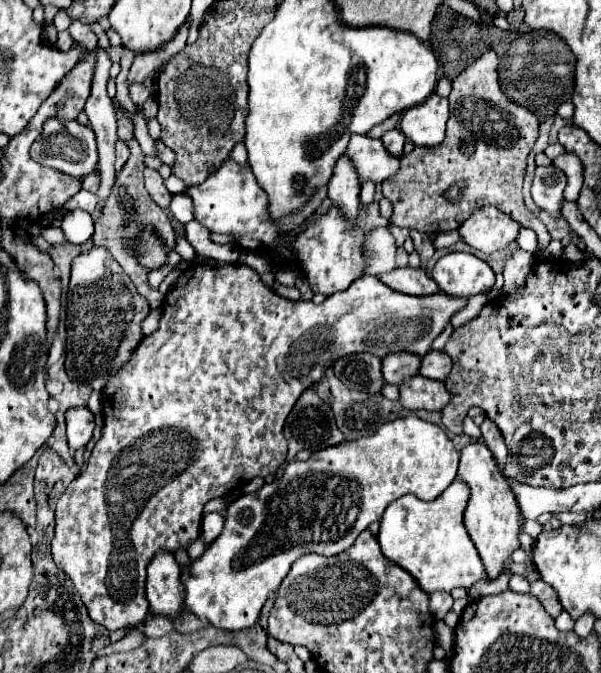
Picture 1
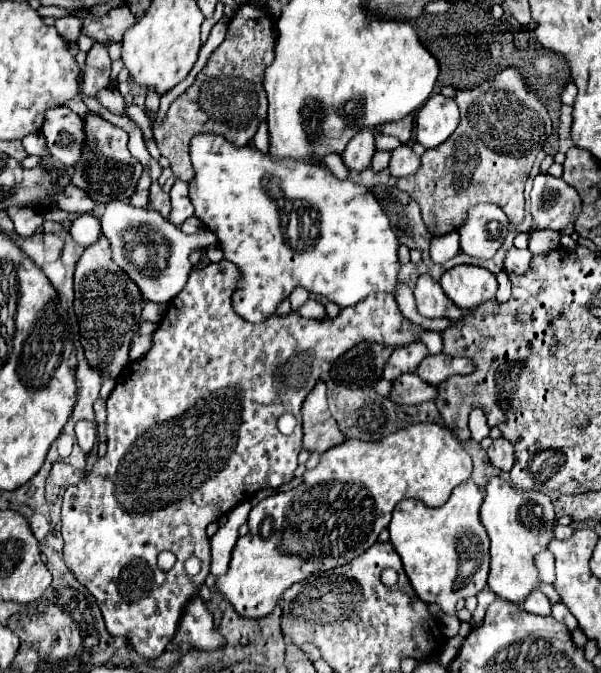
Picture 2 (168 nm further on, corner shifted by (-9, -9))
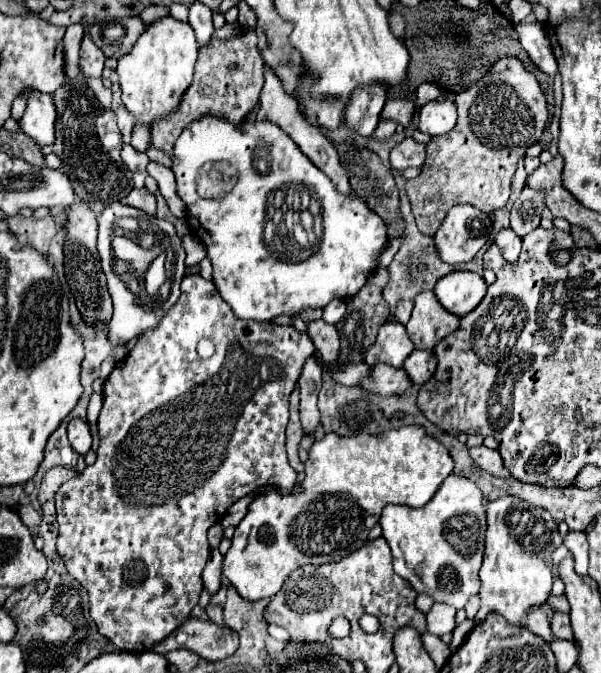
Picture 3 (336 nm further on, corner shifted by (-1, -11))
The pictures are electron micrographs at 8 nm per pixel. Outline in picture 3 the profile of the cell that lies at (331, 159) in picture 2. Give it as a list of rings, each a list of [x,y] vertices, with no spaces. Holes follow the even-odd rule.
[[[267,70],[265,72],[265,84],[263,84],[263,90],[261,90],[261,96],[259,96],[259,110],[257,110],[257,116],[255,120],[263,122],[263,120],[273,120],[273,124],[279,124],[283,128],[283,132],[287,132],[287,136],[291,136],[295,140],[295,144],[299,146],[299,150],[319,168],[323,170],[331,182],[335,184],[335,188],[339,188],[339,192],[343,194],[349,194],[351,188],[347,184],[347,174],[339,162],[339,154],[335,150],[335,146],[321,134],[321,130],[317,130],[315,126],[311,126],[303,114],[299,112],[297,108],[297,102],[283,90],[283,84],[281,80],[277,78],[277,74],[273,70]]]

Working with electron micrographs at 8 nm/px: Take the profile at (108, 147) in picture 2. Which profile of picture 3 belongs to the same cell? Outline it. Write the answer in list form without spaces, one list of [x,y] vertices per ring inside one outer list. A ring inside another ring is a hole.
[[[59,88],[53,94],[57,106],[57,122],[55,122],[55,144],[41,150],[43,154],[57,154],[61,158],[61,172],[69,176],[77,200],[83,202],[103,202],[115,204],[123,202],[127,194],[133,190],[133,174],[121,160],[121,132],[115,122],[113,110],[101,108],[93,90],[73,88],[67,94],[67,88]]]

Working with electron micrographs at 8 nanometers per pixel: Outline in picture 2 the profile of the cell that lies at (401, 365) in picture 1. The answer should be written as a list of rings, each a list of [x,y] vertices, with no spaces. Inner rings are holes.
[[[419,340],[419,342],[411,342],[411,344],[405,344],[403,348],[395,348],[393,354],[389,356],[389,360],[385,362],[385,368],[383,368],[383,378],[393,382],[399,374],[405,374],[405,372],[415,372],[419,362],[427,356],[427,348],[425,344]]]

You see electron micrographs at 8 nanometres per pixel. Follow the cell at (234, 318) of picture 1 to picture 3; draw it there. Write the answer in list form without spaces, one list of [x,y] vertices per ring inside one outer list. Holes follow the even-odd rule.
[[[189,274],[181,282],[181,296],[175,302],[175,308],[163,316],[159,328],[149,328],[143,332],[141,340],[133,346],[133,350],[115,364],[111,376],[103,386],[103,408],[99,414],[99,438],[101,444],[97,448],[97,460],[93,466],[87,466],[81,474],[67,480],[55,494],[57,506],[57,522],[59,522],[59,538],[57,538],[57,552],[67,566],[67,572],[83,584],[89,592],[91,604],[91,618],[95,620],[99,634],[109,638],[115,648],[121,652],[145,652],[153,650],[153,646],[167,638],[179,624],[183,624],[193,606],[199,602],[199,594],[203,590],[201,572],[209,560],[209,542],[207,530],[223,518],[233,502],[247,496],[259,486],[273,484],[281,490],[291,490],[297,482],[297,472],[291,468],[285,452],[285,430],[289,424],[289,396],[297,386],[301,376],[303,364],[309,356],[315,354],[313,342],[307,334],[299,332],[295,326],[275,326],[273,322],[255,322],[255,320],[239,320],[231,308],[221,300],[215,284],[205,280],[201,274]],[[199,340],[211,340],[215,344],[215,354],[211,358],[201,358],[197,354]]]

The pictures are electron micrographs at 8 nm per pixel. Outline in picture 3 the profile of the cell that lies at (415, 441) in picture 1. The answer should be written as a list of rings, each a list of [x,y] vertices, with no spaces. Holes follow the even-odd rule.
[[[411,424],[399,430],[387,430],[379,436],[351,436],[343,438],[337,434],[325,434],[313,442],[309,450],[309,460],[305,462],[305,480],[303,492],[299,494],[277,494],[267,492],[257,496],[245,518],[239,522],[233,534],[233,544],[223,560],[223,576],[229,580],[233,588],[237,588],[239,596],[257,602],[263,598],[275,596],[285,578],[291,576],[297,568],[311,564],[323,566],[331,562],[339,562],[351,552],[359,550],[371,532],[371,528],[379,522],[383,506],[397,502],[407,504],[411,508],[425,506],[443,480],[453,474],[453,458],[449,450],[431,434],[425,432],[423,426]]]

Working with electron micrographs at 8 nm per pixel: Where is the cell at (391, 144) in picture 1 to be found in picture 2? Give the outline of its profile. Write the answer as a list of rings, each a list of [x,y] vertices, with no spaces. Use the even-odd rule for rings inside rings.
[[[401,144],[391,152],[391,174],[393,176],[405,176],[415,174],[421,166],[421,158],[411,150],[411,146]]]

